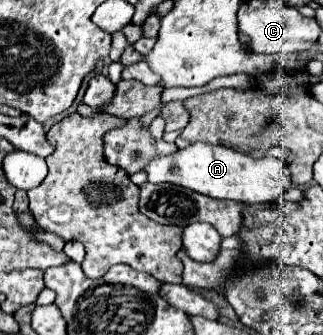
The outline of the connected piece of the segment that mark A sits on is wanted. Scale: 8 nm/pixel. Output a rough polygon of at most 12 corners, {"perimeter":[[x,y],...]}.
{"perimeter":[[190,143],[142,167],[212,199],[268,203],[290,187],[276,157]]}

